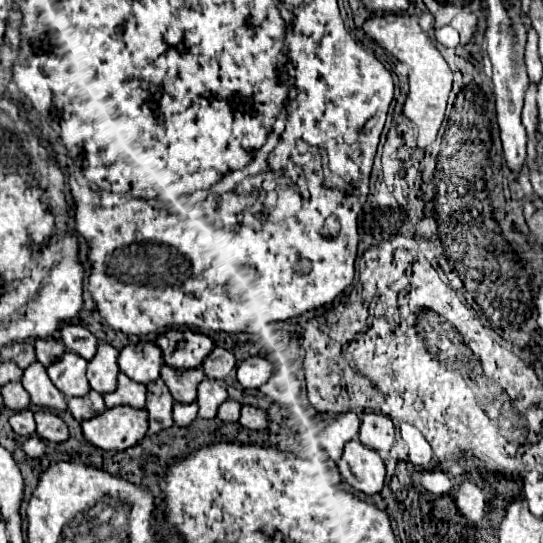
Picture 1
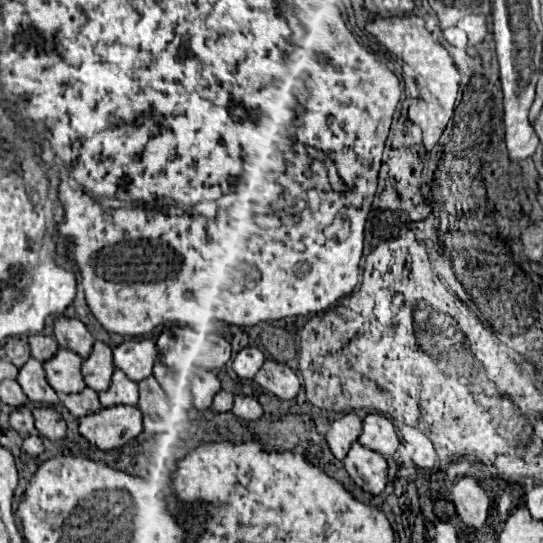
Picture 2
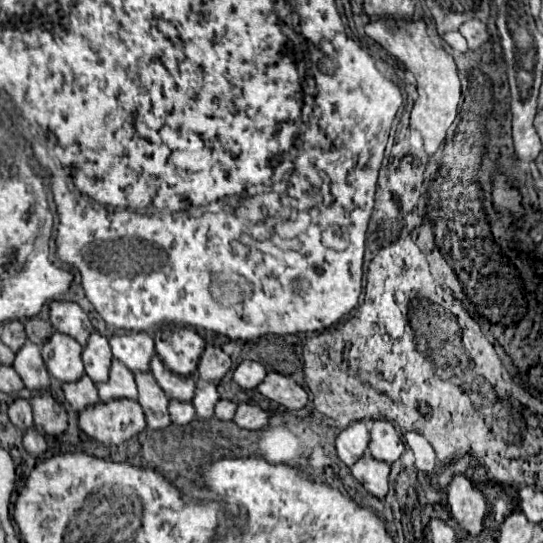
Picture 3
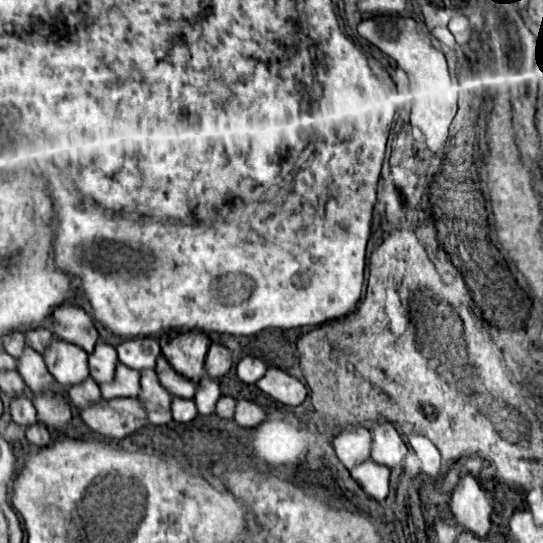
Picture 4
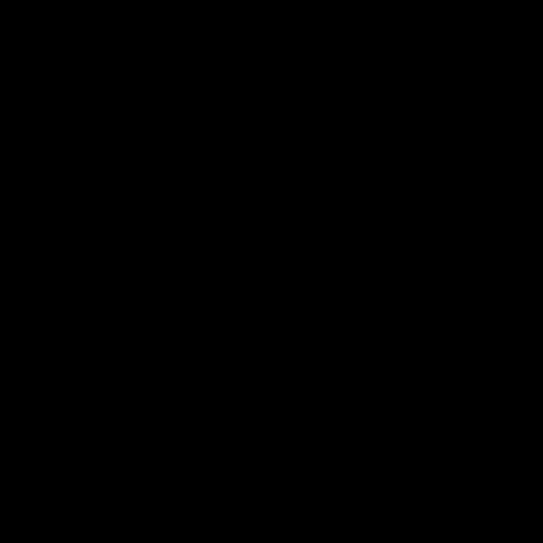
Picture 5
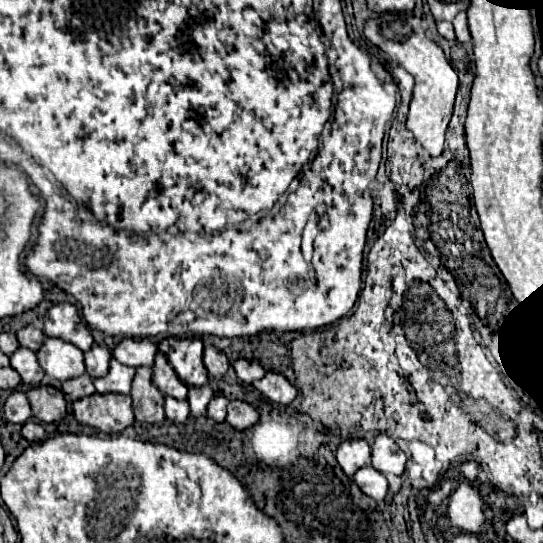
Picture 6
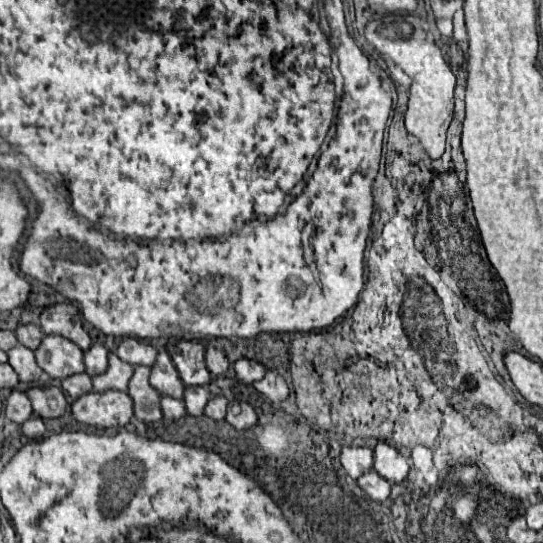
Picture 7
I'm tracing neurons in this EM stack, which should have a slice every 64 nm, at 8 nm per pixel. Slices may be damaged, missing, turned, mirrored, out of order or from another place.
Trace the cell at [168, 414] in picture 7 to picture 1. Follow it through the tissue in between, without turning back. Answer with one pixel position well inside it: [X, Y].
[184, 414]

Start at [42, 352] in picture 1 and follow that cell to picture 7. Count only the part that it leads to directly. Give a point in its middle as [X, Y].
[31, 336]

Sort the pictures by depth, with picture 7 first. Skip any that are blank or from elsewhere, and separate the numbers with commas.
7, 6, 4, 3, 2, 1

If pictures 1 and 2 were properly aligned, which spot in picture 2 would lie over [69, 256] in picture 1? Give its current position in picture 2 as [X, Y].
[64, 255]

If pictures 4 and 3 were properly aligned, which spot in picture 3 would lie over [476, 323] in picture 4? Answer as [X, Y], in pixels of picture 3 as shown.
[469, 318]

